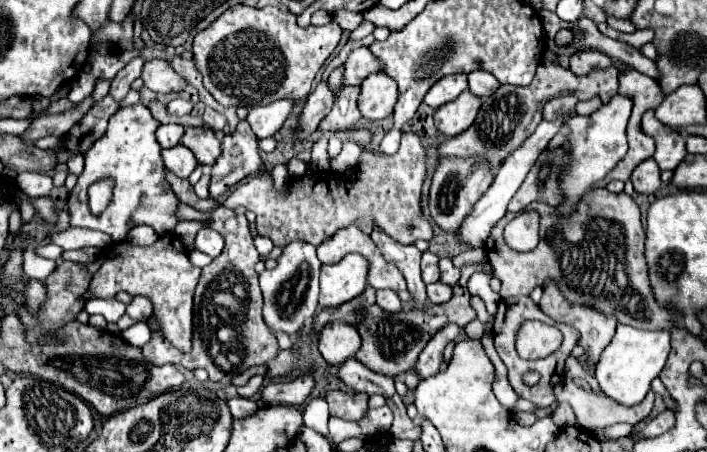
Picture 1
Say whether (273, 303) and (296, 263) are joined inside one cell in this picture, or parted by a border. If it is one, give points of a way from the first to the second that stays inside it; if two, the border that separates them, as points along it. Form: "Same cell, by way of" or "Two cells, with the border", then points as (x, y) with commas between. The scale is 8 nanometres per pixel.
Same cell, by way of (269, 291)

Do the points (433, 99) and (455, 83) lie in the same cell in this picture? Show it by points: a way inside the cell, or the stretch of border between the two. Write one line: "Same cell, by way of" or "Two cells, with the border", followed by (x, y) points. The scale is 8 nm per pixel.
Same cell, by way of (445, 94)

